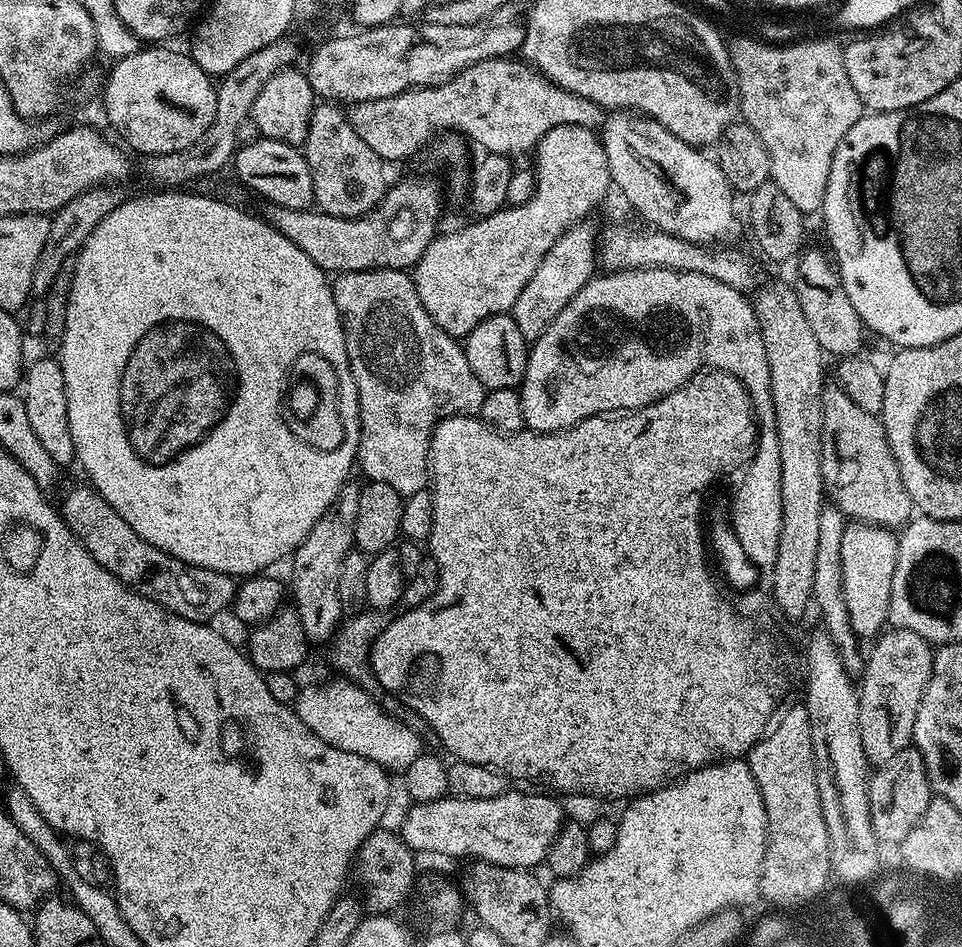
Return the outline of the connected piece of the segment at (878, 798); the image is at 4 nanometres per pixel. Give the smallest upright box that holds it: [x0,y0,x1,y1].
[868,746,933,846]

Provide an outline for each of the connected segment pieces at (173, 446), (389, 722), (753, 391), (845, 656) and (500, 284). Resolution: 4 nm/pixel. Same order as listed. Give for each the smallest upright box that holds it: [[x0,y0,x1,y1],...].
[[58,190,360,578],[294,679,425,774],[518,268,782,570],[812,503,865,677],[410,126,613,338]]

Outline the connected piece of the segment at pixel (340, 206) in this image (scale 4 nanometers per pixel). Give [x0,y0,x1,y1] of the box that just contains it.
[302,102,390,216]

